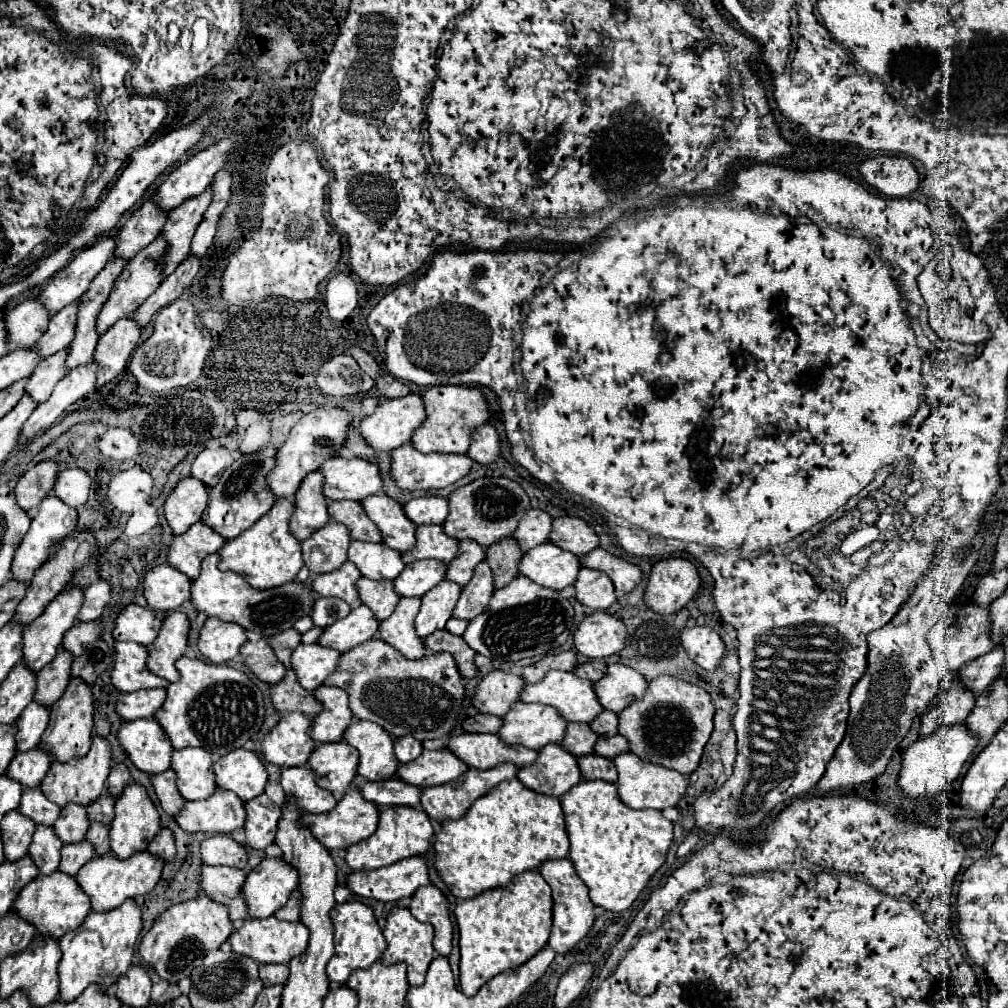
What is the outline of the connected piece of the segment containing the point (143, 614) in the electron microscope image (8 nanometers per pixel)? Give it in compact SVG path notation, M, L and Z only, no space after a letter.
M129 604L121 610L113 636L115 640L149 646L159 636L161 626L163 626L163 618L159 618L151 608Z

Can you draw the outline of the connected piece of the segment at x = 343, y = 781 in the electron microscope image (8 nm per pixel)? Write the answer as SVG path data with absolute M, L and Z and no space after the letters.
M347 742L335 744L319 744L309 756L309 766L319 776L319 786L331 792L345 792L351 780L357 776L355 766L359 762L359 754L355 754L353 746Z

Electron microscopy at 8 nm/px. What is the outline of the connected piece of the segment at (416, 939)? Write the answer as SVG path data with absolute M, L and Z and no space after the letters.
M395 906L387 916L387 926L383 930L383 936L387 938L387 950L383 952L381 962L385 966L405 962L409 984L421 986L425 982L425 972L429 968L429 962L433 960L433 926L415 920L415 916L409 912L409 908Z

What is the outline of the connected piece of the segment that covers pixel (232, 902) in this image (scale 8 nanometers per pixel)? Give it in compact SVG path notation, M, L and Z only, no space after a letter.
M203 864L199 886L215 902L229 906L231 920L243 920L243 918L249 918L247 904L243 902L243 894L241 894L245 878L247 878L245 870Z

